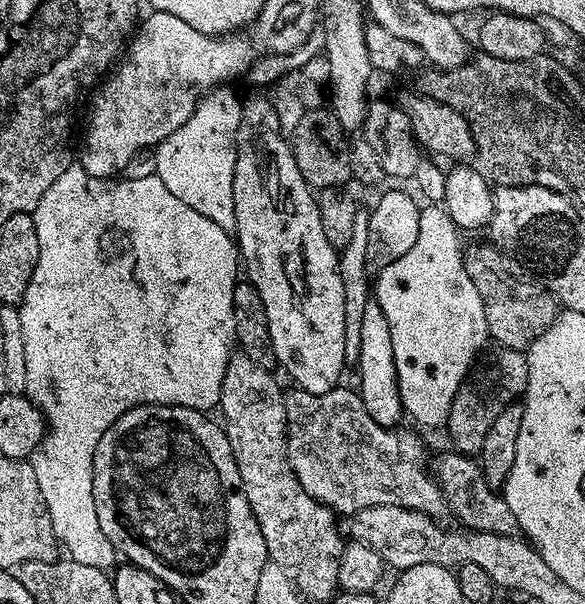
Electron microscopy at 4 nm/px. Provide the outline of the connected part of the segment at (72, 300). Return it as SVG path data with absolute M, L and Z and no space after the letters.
M74 162L68 170L64 170L64 174L60 174L60 178L56 178L56 182L52 182L52 186L48 186L48 190L44 190L44 198L40 198L32 215L36 222L36 235L40 238L40 262L36 262L36 274L32 274L32 282L28 282L28 290L24 290L24 298L17 305L17 310L20 330L24 330L24 370L28 370L25 395L46 417L46 435L32 457L34 473L52 522L54 537L65 555L80 562L80 566L110 570L115 567L116 553L112 542L108 542L108 534L100 530L100 518L96 518L96 502L92 498L96 446L100 446L100 438L104 438L104 434L123 414L141 404L179 404L197 412L217 409L221 405L224 374L228 370L230 357L236 352L234 288L240 283L240 253L231 233L216 226L212 218L204 218L204 214L192 210L192 206L184 206L184 202L180 202L180 198L176 198L176 194L172 194L172 190L168 190L168 186L164 186L156 175L131 180L102 180L88 174L78 162Z

